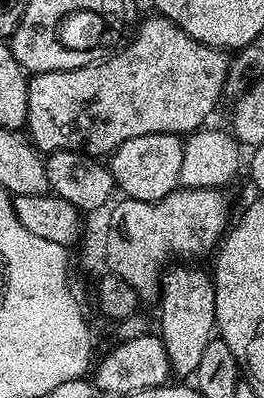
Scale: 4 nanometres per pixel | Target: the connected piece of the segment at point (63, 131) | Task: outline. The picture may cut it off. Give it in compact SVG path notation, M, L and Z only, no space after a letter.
M154 17L144 22L142 19L134 31L135 39L131 43L128 41L118 52L90 66L82 66L80 70L45 72L34 75L28 81L29 112L25 130L36 150L47 156L59 150L71 150L88 156L107 156L133 136L186 136L206 123L203 121L214 112L215 105L223 98L228 55L216 46L206 46L193 40L168 18Z

